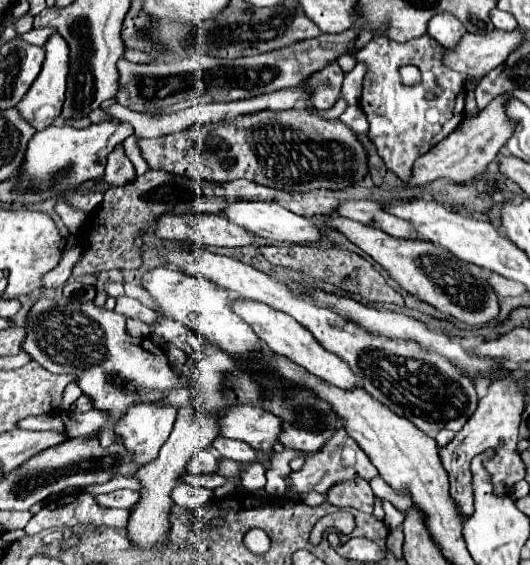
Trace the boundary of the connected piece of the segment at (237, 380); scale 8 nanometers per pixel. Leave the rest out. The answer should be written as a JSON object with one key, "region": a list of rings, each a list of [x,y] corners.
{"region":[[[207,342],[205,346],[205,360],[197,366],[193,366],[193,376],[191,380],[197,382],[197,396],[199,396],[199,406],[197,408],[183,408],[177,412],[177,422],[163,444],[159,458],[153,460],[151,464],[143,466],[137,472],[137,478],[143,482],[141,490],[141,500],[137,502],[135,512],[129,518],[129,538],[139,546],[139,548],[153,548],[157,544],[165,544],[167,532],[169,532],[169,510],[171,510],[171,490],[179,482],[179,476],[187,470],[189,460],[205,446],[211,446],[211,442],[217,438],[219,426],[217,426],[217,412],[223,410],[225,406],[231,404],[259,404],[261,402],[261,388],[251,376],[251,372],[239,368],[239,362],[235,362],[231,356],[221,352],[219,348],[211,346]]]}

